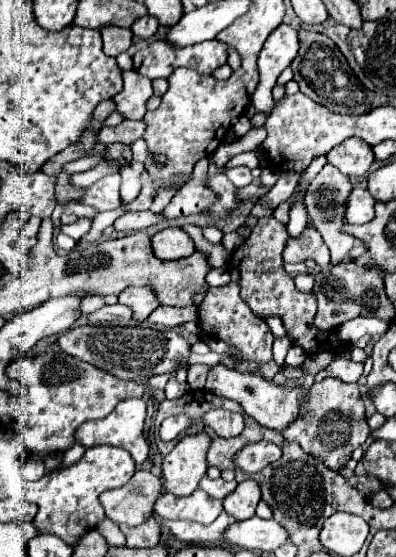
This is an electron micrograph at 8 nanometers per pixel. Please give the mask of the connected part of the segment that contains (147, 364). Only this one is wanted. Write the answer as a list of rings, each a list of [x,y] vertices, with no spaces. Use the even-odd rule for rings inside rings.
[[[81,325],[59,335],[57,343],[63,353],[77,357],[97,369],[103,369],[119,379],[131,379],[131,381],[147,381],[153,375],[171,373],[191,353],[189,343],[179,333],[155,331],[145,327]]]

